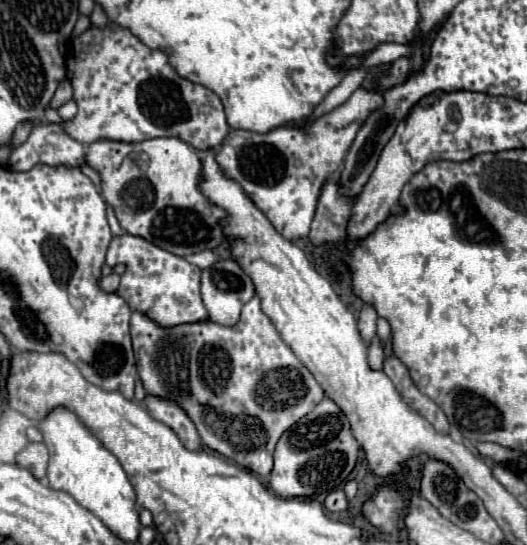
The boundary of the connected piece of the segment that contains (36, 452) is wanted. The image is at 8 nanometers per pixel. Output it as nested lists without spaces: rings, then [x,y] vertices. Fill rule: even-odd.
[[[29,443],[17,455],[17,465],[33,471],[37,479],[43,479],[47,475],[47,461],[49,461],[49,451],[45,443]]]

